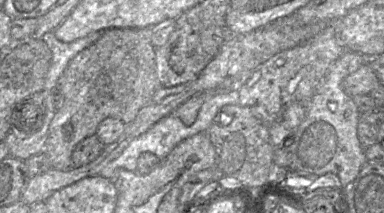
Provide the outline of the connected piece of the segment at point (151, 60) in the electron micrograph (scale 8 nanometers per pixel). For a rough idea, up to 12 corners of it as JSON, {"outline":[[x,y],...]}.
{"outline":[[110,28],[67,65],[43,152],[83,139],[164,88],[152,28]]}

